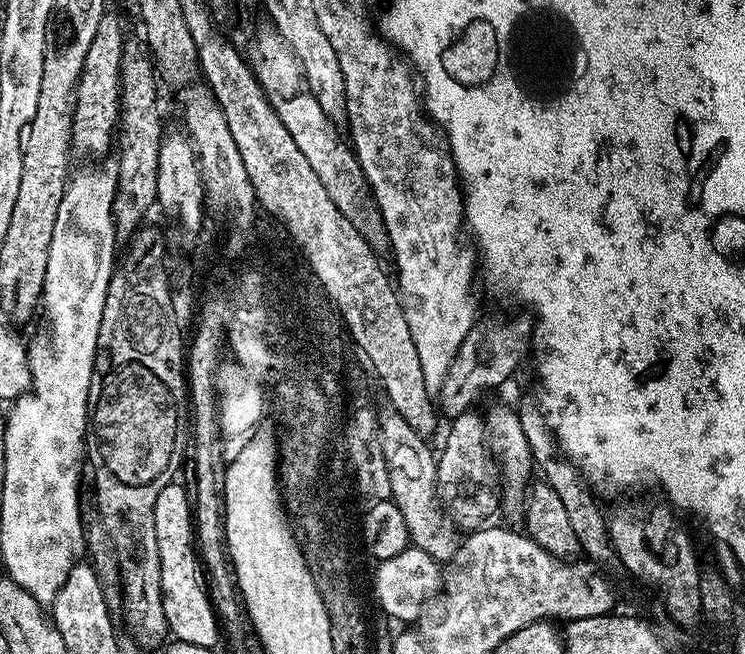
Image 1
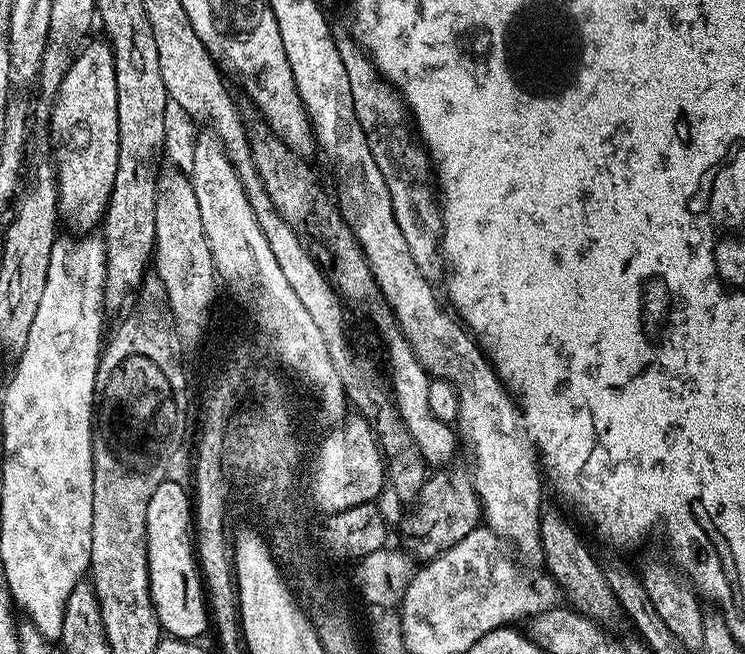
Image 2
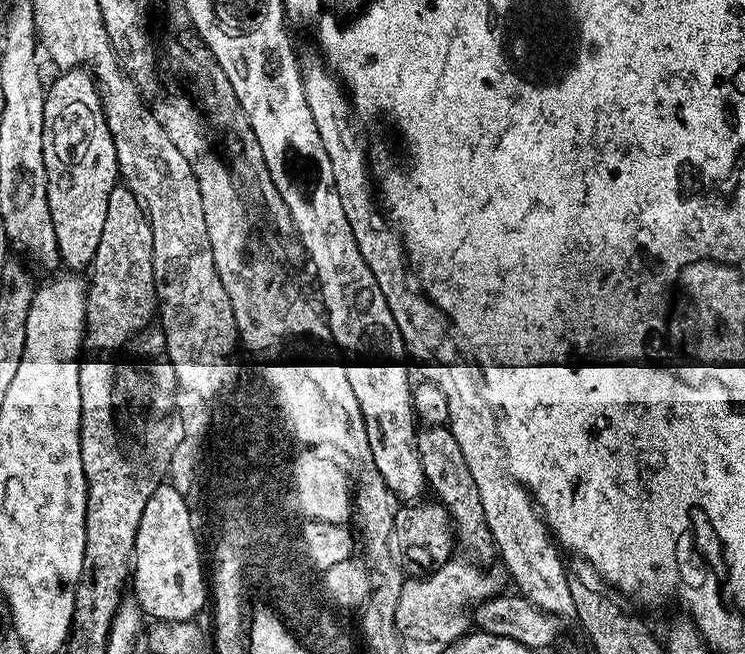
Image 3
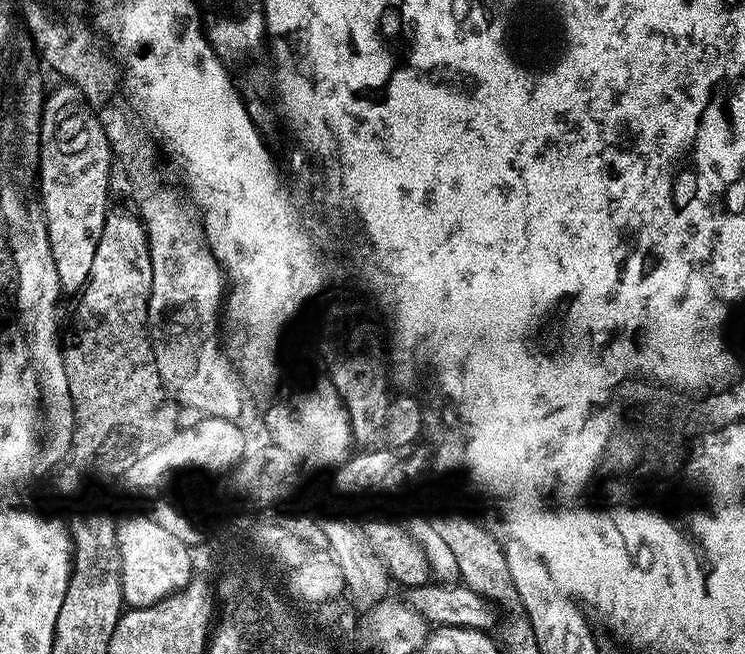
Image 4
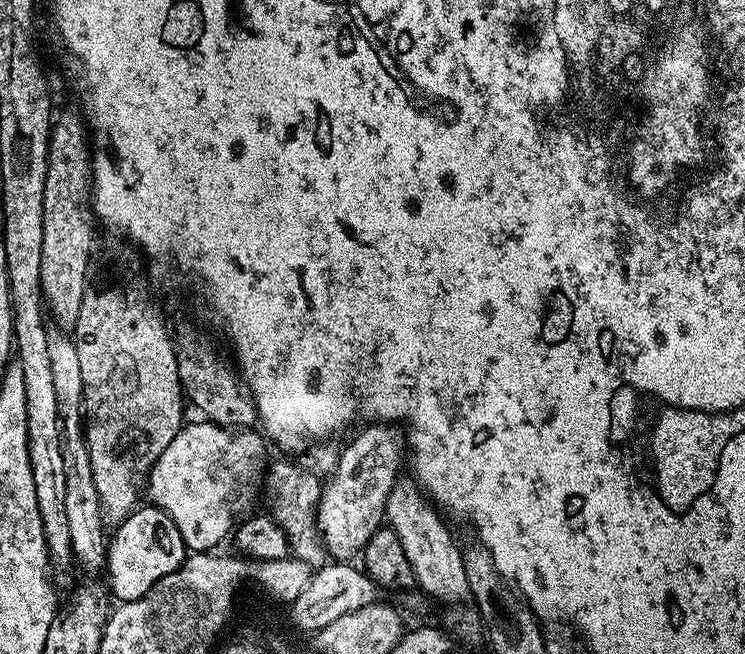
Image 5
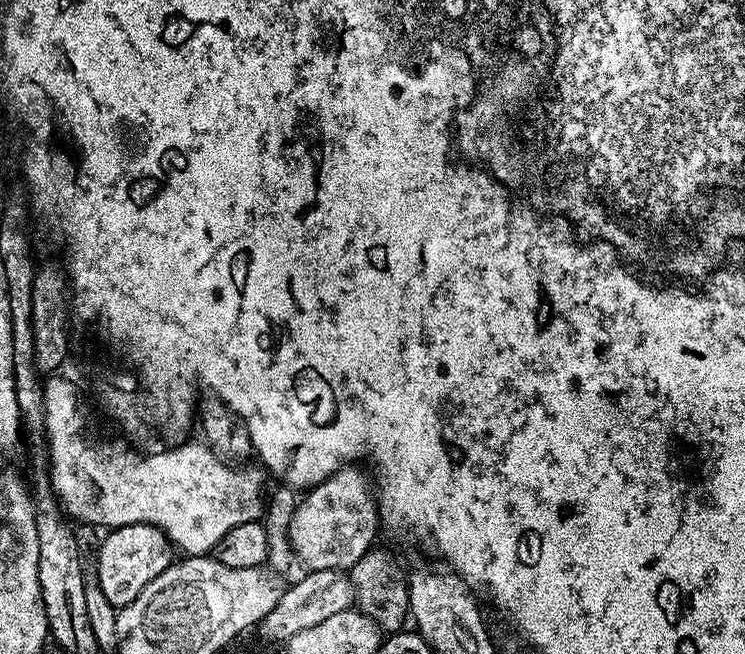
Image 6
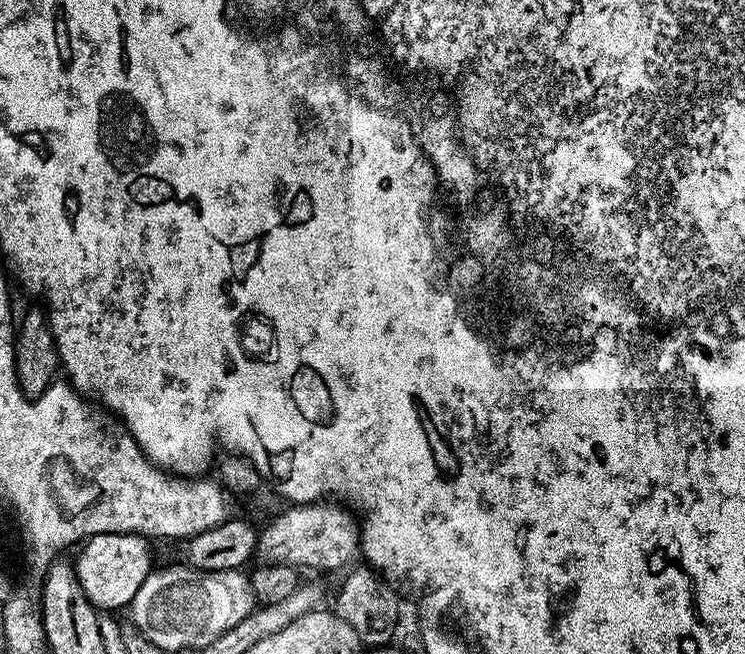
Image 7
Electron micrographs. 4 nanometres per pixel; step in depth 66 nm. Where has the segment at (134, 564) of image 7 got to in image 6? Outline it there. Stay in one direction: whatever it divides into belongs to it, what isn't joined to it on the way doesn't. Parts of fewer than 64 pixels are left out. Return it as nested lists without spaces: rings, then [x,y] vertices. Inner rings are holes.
[[[131,524],[121,528],[113,528],[100,544],[100,553],[94,556],[98,570],[98,581],[101,582],[102,592],[106,594],[113,607],[117,610],[124,608],[144,587],[162,570],[169,568],[174,562],[174,545],[160,528],[153,524]]]

